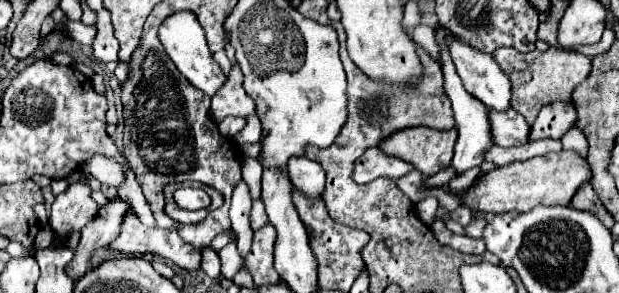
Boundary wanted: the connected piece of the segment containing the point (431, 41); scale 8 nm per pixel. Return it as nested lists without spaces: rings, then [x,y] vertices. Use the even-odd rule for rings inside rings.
[[[425,24],[417,26],[413,30],[413,40],[417,44],[421,44],[421,48],[425,48],[425,52],[429,52],[429,56],[433,60],[437,60],[437,64],[441,64],[441,58],[439,58],[439,50],[441,48],[437,48],[437,40],[435,40],[435,30],[433,28],[429,28]]]

